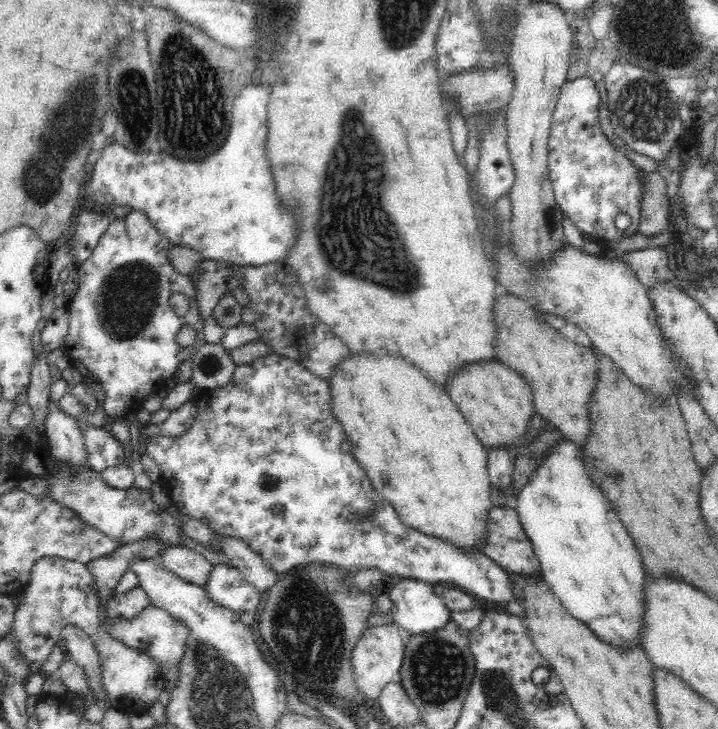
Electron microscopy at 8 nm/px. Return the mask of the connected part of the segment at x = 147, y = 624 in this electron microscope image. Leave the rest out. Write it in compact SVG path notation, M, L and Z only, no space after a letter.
M152 604L143 611L132 622L124 620L116 622L111 629L108 629L109 635L129 648L147 652L156 662L160 662L159 665L164 670L170 666L176 666L180 662L180 656L184 654L184 646L186 646L186 638L188 638L187 629L184 624L177 622L164 610L156 608Z

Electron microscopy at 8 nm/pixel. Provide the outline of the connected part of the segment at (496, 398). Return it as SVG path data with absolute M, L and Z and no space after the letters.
M496 358L458 366L448 374L443 385L456 408L464 415L474 434L486 449L492 446L512 446L528 430L528 422L535 413L532 409L532 391L528 383L509 366Z

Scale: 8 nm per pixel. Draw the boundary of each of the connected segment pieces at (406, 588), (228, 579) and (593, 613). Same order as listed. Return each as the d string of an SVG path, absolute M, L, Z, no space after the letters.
M399 578L385 592L392 601L392 618L395 624L412 634L424 634L444 627L450 620L450 611L441 596L436 595L434 585L412 578Z
M214 566L202 589L216 605L238 614L256 612L256 608L261 608L261 591L254 588L235 566Z
M562 435L560 442L556 442L546 458L542 458L537 463L536 470L532 474L531 482L528 482L527 486L524 486L520 490L518 496L516 496L516 515L519 517L522 530L527 534L528 541L531 543L533 554L537 557L539 572L542 574L543 579L548 583L550 590L555 594L556 598L559 598L566 608L566 611L576 620L580 620L584 625L588 626L590 630L604 642L611 642L614 646L639 646L640 645L640 627L643 626L644 617L644 580L647 577L646 571L642 566L641 555L635 548L633 539L628 534L626 527L620 523L619 517L616 515L616 510L608 496L604 495L604 491L600 491L600 488L596 487L596 483L592 481L590 469L586 465L586 456L582 447L578 447L571 439L565 438Z

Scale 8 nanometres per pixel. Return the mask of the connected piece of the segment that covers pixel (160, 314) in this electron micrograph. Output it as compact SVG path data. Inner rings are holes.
M132 211L123 219L113 219L90 258L77 268L80 284L75 298L66 307L69 328L64 338L64 348L69 360L78 360L100 383L104 390L103 410L109 416L121 418L136 414L148 396L161 391L166 380L174 379L178 364L193 357L205 343L204 320L199 313L196 283L190 276L174 270L168 261L168 250L172 250L172 247L166 237L158 234L144 211ZM174 293L184 293L188 297L189 311L182 317L178 317L168 304L168 298ZM187 324L196 331L196 340L183 348L177 341L177 334Z

